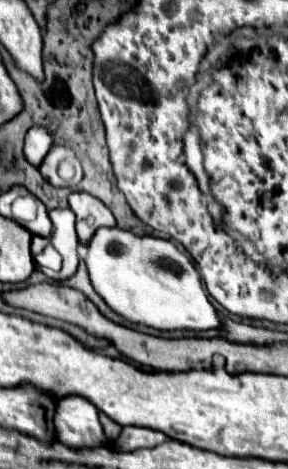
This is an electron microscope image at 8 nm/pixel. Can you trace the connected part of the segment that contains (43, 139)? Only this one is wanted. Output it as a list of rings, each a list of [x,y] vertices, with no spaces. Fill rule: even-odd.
[[[45,127],[29,129],[29,133],[25,137],[25,159],[33,167],[41,165],[41,161],[49,153],[49,149],[51,149],[51,135],[49,135],[49,131]]]

